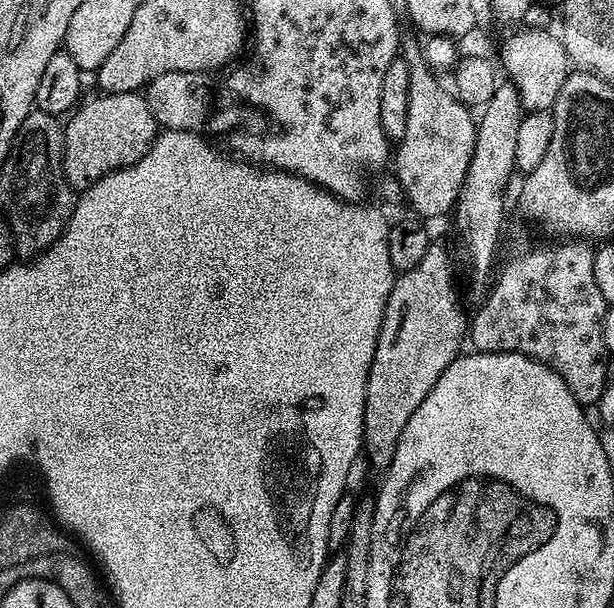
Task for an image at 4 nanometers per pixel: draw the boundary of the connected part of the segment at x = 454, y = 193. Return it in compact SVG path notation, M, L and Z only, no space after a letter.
M404 38L401 57L405 65L409 65L409 118L405 137L397 140L393 175L403 186L409 203L411 199L411 207L416 211L412 212L416 216L424 220L439 219L442 215L450 216L459 200L459 190L463 188L465 173L473 157L477 119L472 108L435 80L436 72L427 64L420 40Z

